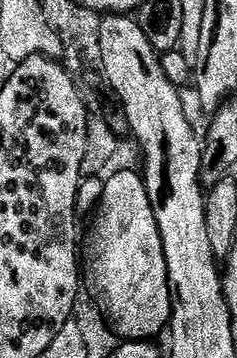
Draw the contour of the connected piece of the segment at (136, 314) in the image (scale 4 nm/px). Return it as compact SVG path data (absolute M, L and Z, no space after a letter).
M119 170L103 183L103 195L94 215L95 223L87 234L87 247L81 250L81 282L85 294L95 301L105 321L120 339L133 342L155 340L168 329L171 320L171 290L167 286L167 265L161 244L161 232L149 204L149 192L142 173Z

